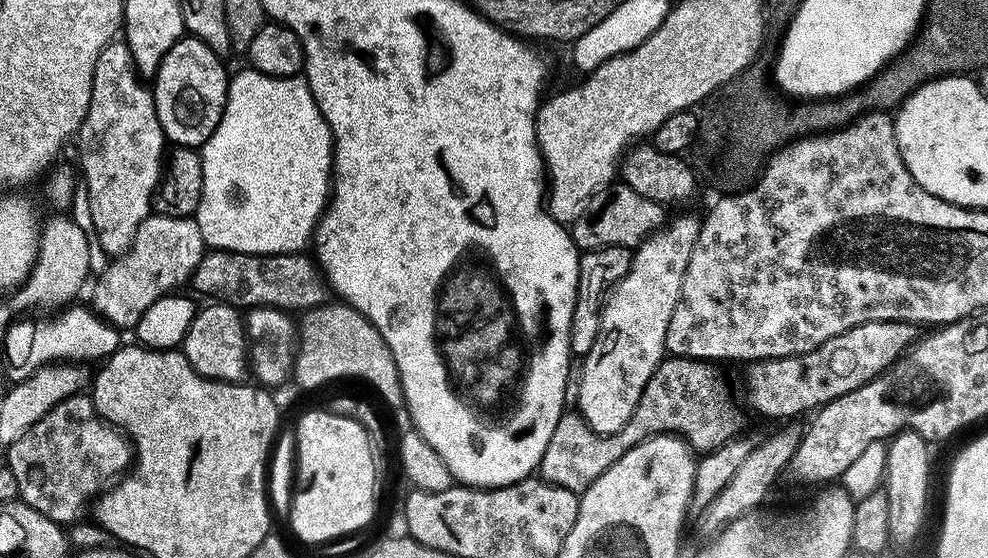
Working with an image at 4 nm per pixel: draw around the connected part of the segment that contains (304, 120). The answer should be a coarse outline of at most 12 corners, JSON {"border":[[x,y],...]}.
{"border":[[245,68],[201,148],[209,249],[295,255],[331,201],[307,79]]}

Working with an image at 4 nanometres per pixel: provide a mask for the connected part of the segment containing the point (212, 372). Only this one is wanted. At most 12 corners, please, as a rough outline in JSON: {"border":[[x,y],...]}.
{"border":[[211,303],[182,351],[198,375],[241,383],[250,369],[241,311]]}

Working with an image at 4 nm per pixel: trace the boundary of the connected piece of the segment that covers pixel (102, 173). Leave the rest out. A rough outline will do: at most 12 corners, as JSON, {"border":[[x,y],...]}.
{"border":[[127,43],[102,50],[80,168],[95,243],[126,255],[166,139]]}

